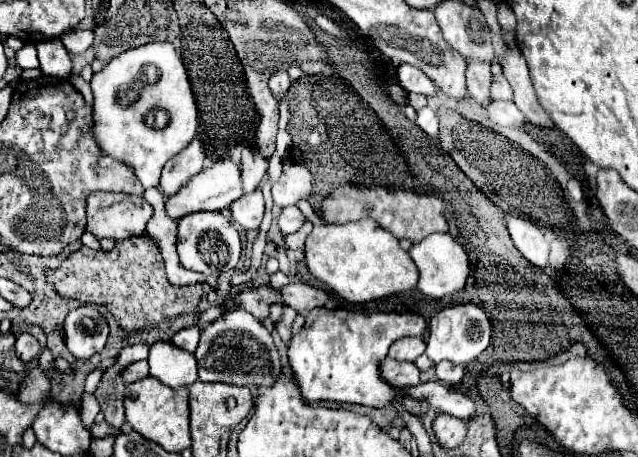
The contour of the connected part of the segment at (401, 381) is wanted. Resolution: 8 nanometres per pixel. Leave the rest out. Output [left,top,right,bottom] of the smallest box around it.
[379,358,419,388]

